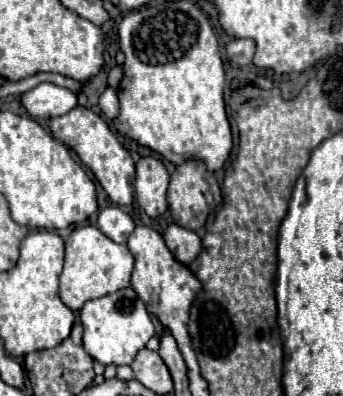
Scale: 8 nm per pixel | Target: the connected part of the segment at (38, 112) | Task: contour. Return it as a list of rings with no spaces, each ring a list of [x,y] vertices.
[[[41,83],[35,89],[23,93],[21,103],[31,117],[49,119],[65,115],[77,107],[77,93],[53,83]]]

